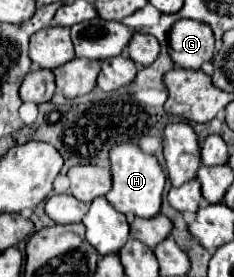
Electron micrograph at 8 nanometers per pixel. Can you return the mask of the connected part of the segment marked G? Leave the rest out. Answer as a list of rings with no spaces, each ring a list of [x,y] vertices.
[[[178,20],[170,30],[168,44],[176,66],[186,70],[200,70],[204,62],[212,62],[216,56],[212,28],[202,22]]]

